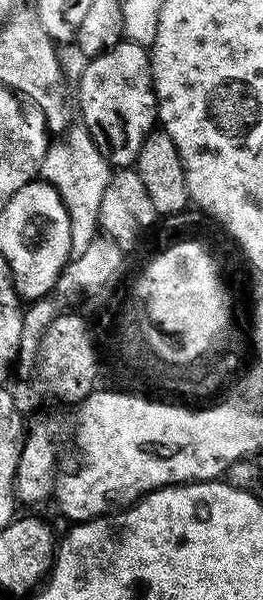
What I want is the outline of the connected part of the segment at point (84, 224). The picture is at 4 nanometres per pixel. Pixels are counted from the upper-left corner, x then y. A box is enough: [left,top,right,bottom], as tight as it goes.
[40,124,112,258]

